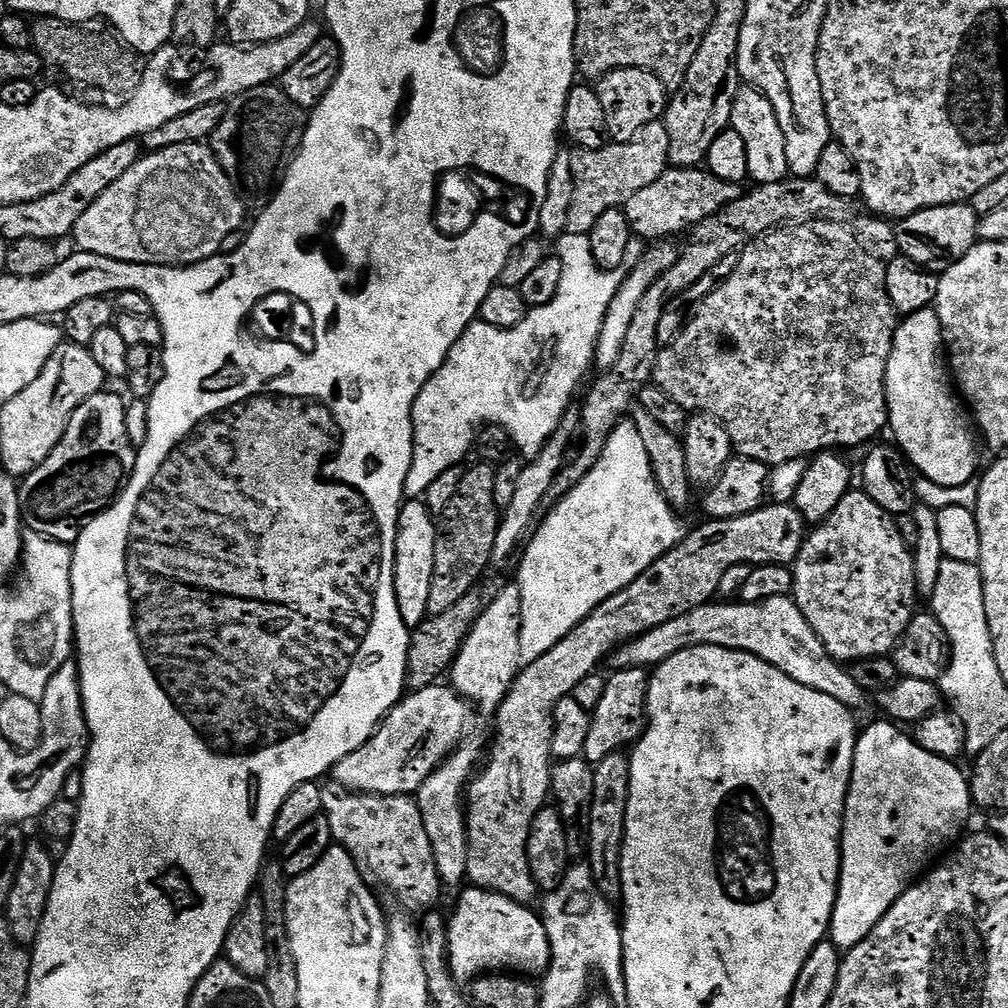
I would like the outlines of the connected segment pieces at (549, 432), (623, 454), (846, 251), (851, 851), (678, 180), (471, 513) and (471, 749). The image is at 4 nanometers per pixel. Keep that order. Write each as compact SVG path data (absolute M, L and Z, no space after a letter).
M565 232L555 244L555 255L562 262L562 283L558 286L558 294L554 294L546 306L529 308L526 318L510 330L498 330L498 326L473 322L462 338L454 342L446 362L442 362L426 386L422 386L412 407L412 461L406 474L405 497L423 497L424 491L430 482L434 482L434 478L438 478L438 474L450 470L450 466L455 464L464 464L468 452L470 456L473 451L481 426L496 424L504 428L509 441L520 447L521 457L535 458L563 425L565 416L569 415L572 395L579 390L584 375L593 371L598 334L625 273L600 268L598 262L594 262L587 236Z
M625 418L616 424L616 428L607 439L606 448L604 448L601 458L596 460L586 478L546 515L548 516L544 521L542 521L543 519L539 521L539 524L541 523L540 529L538 529L538 524L523 549L523 552L525 551L524 561L520 564L520 577L518 577L518 583L522 590L522 661L524 664L534 662L534 658L542 658L542 654L546 654L546 650L550 650L550 646L554 646L559 640L566 638L566 634L570 634L570 630L574 630L574 626L578 626L578 622L582 622L582 618L586 618L599 604L606 602L606 598L610 598L614 594L618 594L618 590L630 586L630 582L634 582L634 578L638 578L638 574L642 574L658 558L662 558L662 554L666 554L671 548L678 546L678 542L682 542L682 538L686 535L686 527L684 528L683 522L676 517L679 516L677 509L668 505L666 498L658 490L650 466L650 458L646 458L646 446L638 435L638 426L634 426L630 418Z
M872 214L863 215L856 216L853 220L817 218L793 222L753 240L739 253L740 261L737 262L736 269L729 271L720 285L693 307L696 309L693 310L692 317L681 327L676 340L661 347L652 375L654 383L666 390L666 394L670 394L670 398L674 398L674 402L678 402L678 406L690 414L709 412L717 416L730 434L733 449L745 460L757 460L769 466L785 464L791 460L803 461L815 456L817 452L856 448L864 443L867 445L877 439L875 436L883 428L885 431L889 427L886 370L896 337L898 313L886 290L886 270L898 254L896 230L887 219Z
M883 723L884 724L870 725L865 732L863 729L856 737L856 753L854 754L854 766L852 767L852 781L848 787L848 797L846 798L846 806L844 807L844 833L840 836L840 888L836 891L836 905L832 911L832 926L830 929L830 939L832 943L841 950L858 946L858 942L862 942L862 938L866 938L870 934L870 930L874 930L874 926L878 926L878 922L882 922L886 910L890 910L890 906L894 906L894 902L898 902L898 898L902 893L904 893L907 888L911 888L917 880L925 875L929 865L931 865L949 845L961 839L962 833L965 831L963 828L968 824L968 815L974 812L969 777L965 775L965 773L963 776L963 774L956 769L957 765L953 763L953 761L943 760L934 754L930 754L920 744L916 743L915 739L913 739L909 733L907 736L906 733L899 732L899 730L904 730L897 727L895 723Z
M669 167L657 180L650 182L650 186L638 190L634 198L625 202L623 209L630 222L633 237L641 241L660 242L665 238L676 238L672 236L701 224L708 216L713 216L719 208L738 198L741 191L741 185L727 184L703 167Z
M476 462L465 471L458 494L444 515L439 517L436 545L434 546L434 578L430 578L429 616L450 610L466 593L473 591L480 575L492 564L494 538L498 534L501 509L494 502L496 468L488 462Z
M471 742L461 744L440 767L434 770L434 774L430 774L430 778L426 778L426 782L422 782L420 789L414 793L418 810L422 810L422 822L426 825L430 846L434 850L434 862L438 866L440 882L445 889L456 887L459 889L465 883L468 874L466 789L474 775L474 769L477 767L476 759L479 756L478 745L471 744Z

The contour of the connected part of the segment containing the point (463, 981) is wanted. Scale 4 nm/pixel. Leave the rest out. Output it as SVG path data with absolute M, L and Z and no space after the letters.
M475 886L465 887L460 894L460 905L457 906L456 913L448 920L448 957L452 963L454 978L460 985L471 985L476 977L491 972L527 974L531 968L540 968L547 972L548 964L552 960L550 942L543 919L537 913L535 916L531 912L533 910L531 907L514 902L497 892L488 892L485 888Z

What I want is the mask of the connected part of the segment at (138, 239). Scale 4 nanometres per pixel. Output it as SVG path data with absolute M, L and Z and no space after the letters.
M207 143L187 144L186 146L170 146L161 152L148 152L141 155L134 166L130 166L130 170L126 170L126 174L122 174L122 178L118 178L118 182L114 182L114 186L110 186L110 190L106 190L99 196L90 206L90 210L86 210L86 214L82 214L82 218L78 218L76 230L74 233L75 247L81 252L89 252L90 254L102 254L106 258L118 258L122 262L134 262L135 264L171 264L173 266L183 266L186 264L197 264L203 260L219 253L219 246L225 237L234 234L235 231L243 229L244 224L244 204L241 193L238 191L232 179L228 176L221 175L220 188L200 169L200 164L216 164L216 156L212 153L211 147Z

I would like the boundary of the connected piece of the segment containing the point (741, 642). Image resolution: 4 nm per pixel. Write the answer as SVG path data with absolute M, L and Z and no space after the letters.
M791 596L770 598L762 602L746 604L743 602L713 602L698 606L698 610L690 610L673 618L662 626L654 626L646 634L634 638L613 651L610 664L618 668L655 669L656 665L666 662L678 650L686 650L694 646L722 646L739 652L749 652L762 658L770 666L782 670L794 682L802 682L802 686L810 686L810 690L818 690L822 694L830 694L830 698L838 698L838 702L847 708L859 710L870 704L869 693L864 691L854 678L850 678L847 667L837 662L822 646L818 634L806 622L802 610L798 610Z

